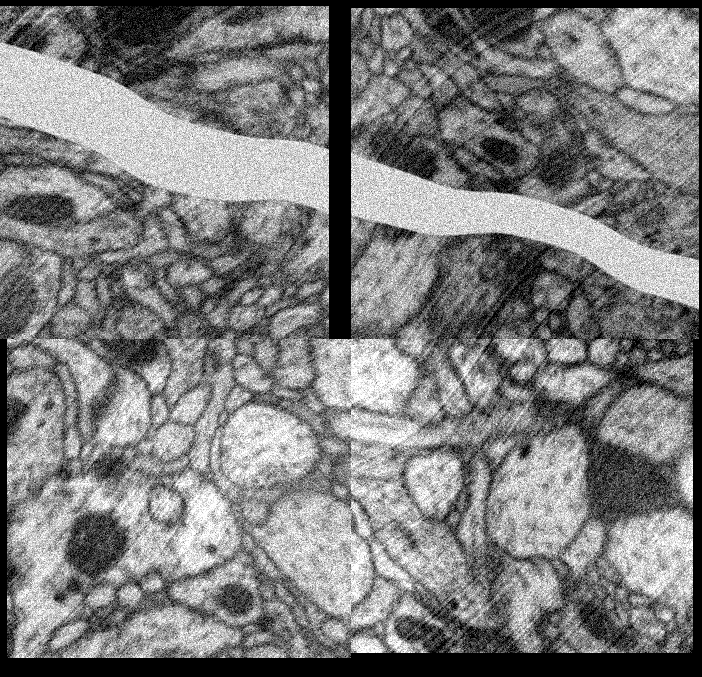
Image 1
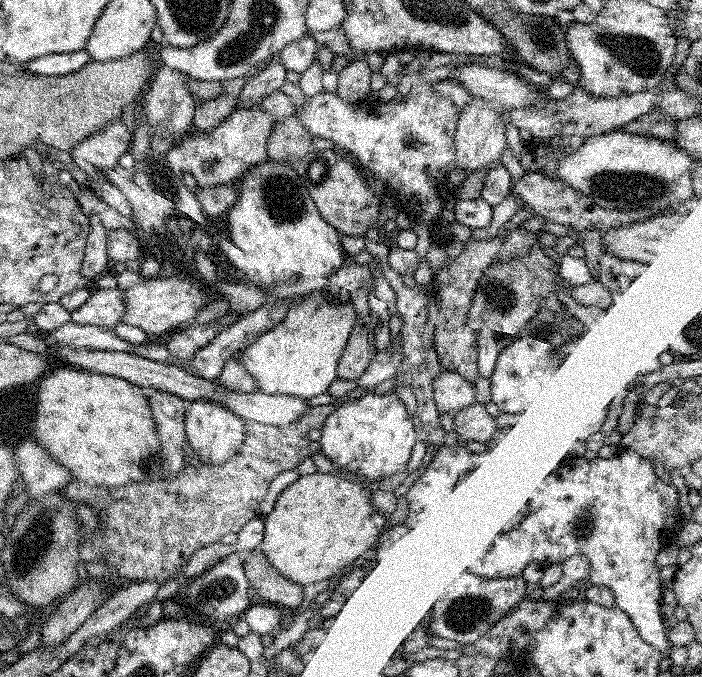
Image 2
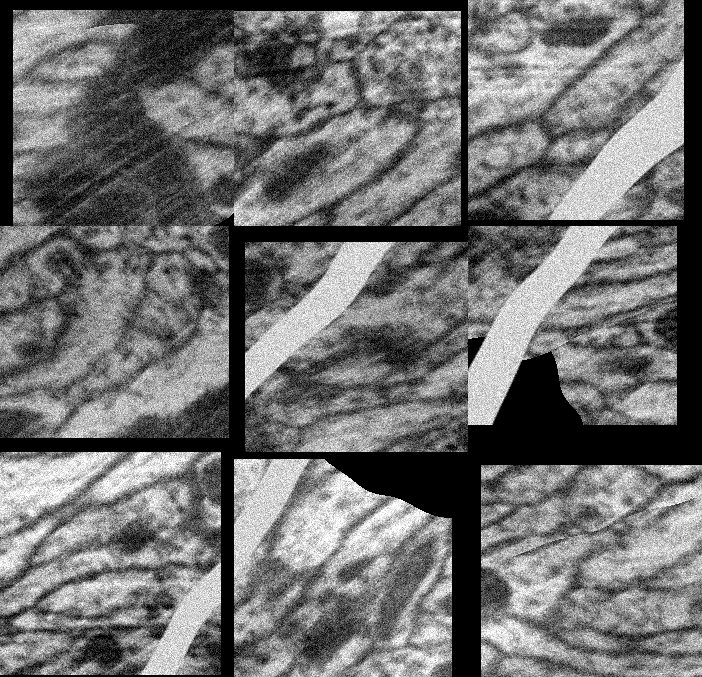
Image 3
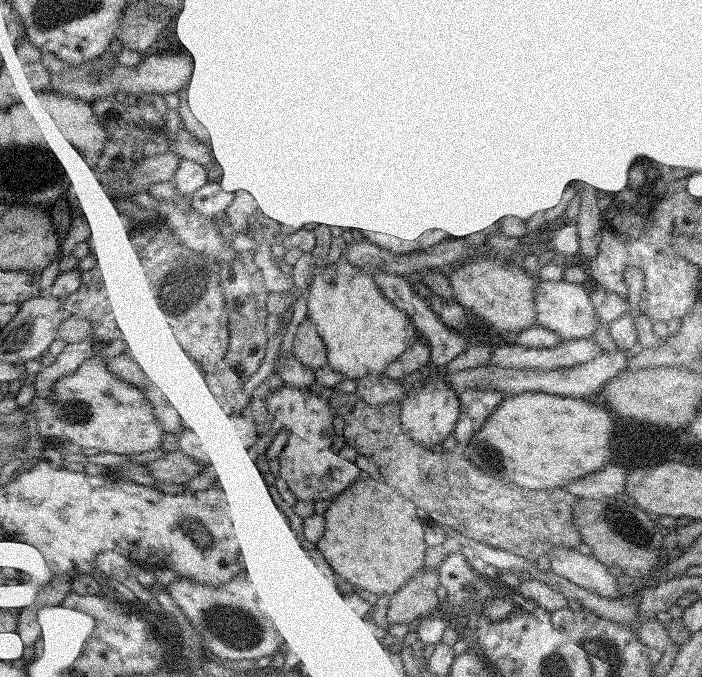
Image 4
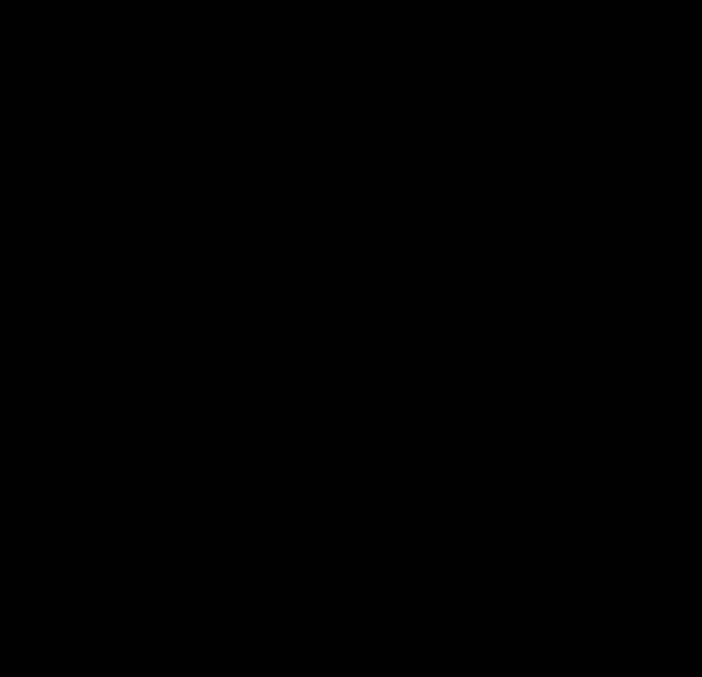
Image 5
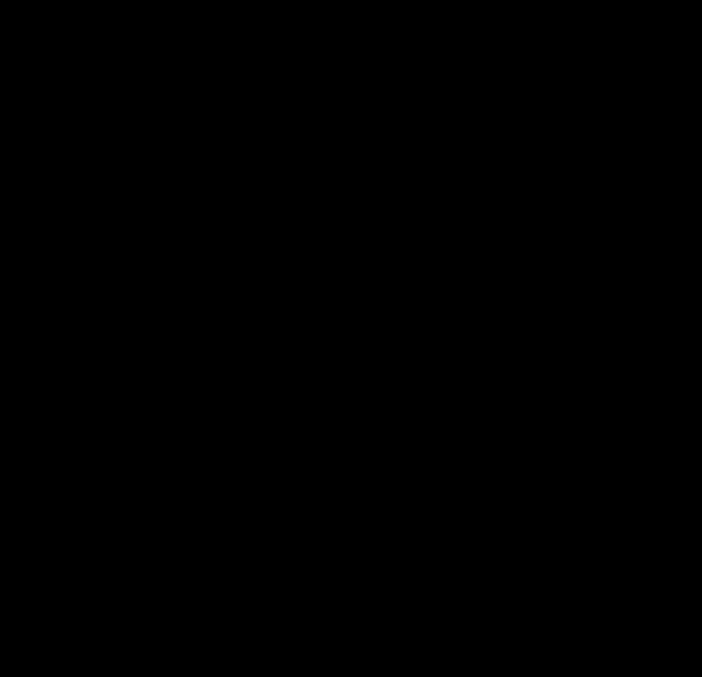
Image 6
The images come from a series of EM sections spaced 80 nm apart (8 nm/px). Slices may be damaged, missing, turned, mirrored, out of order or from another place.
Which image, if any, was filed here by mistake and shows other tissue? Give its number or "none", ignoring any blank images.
3

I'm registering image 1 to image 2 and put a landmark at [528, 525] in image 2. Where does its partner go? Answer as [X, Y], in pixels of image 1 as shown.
[155, 527]

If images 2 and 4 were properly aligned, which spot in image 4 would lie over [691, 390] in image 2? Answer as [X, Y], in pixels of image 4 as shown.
[15, 395]

